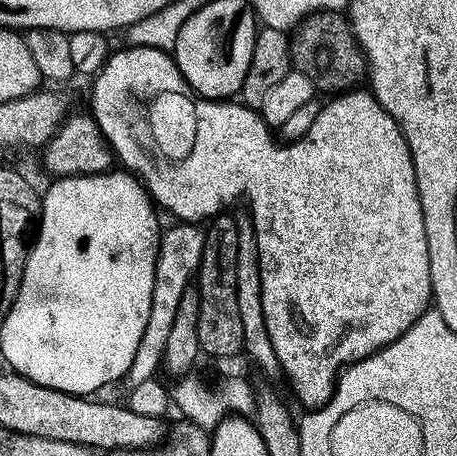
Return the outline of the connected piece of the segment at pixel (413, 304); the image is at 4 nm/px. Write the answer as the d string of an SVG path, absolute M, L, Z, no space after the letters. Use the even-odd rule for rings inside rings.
M128 46L117 52L109 53L107 64L100 69L99 74L95 75L92 86L92 107L90 113L92 119L96 122L96 127L104 134L104 141L112 147L112 153L115 161L120 162L125 171L131 174L133 178L139 178L140 183L146 187L148 197L152 199L153 203L161 211L169 210L173 214L173 219L179 220L184 224L200 224L205 220L211 220L217 214L227 211L228 205L231 204L235 198L244 197L248 201L246 206L247 213L252 216L252 223L254 224L254 232L258 240L258 264L260 265L260 275L262 276L262 313L266 315L266 332L270 332L270 344L274 344L274 352L278 356L278 364L280 365L283 377L288 377L288 382L292 385L292 394L298 401L304 405L304 408L319 408L332 399L332 393L336 391L336 379L344 373L345 369L353 366L355 362L360 362L364 358L369 358L372 354L377 354L382 348L389 346L394 340L398 340L403 336L408 329L415 324L420 317L423 316L424 311L429 309L432 302L432 281L430 280L430 252L426 248L426 224L422 220L422 204L418 200L418 188L414 180L414 160L410 156L410 148L406 144L406 140L402 136L402 132L398 128L398 124L388 113L382 108L382 104L378 104L378 100L374 95L364 88L357 88L341 93L339 96L333 97L333 102L324 102L318 112L318 120L314 120L314 124L310 124L310 132L306 132L306 136L302 136L296 142L283 142L274 137L273 131L264 123L263 118L260 117L257 111L250 107L241 104L236 100L213 100L210 98L199 97L189 89L186 79L183 78L182 72L176 66L173 55L167 50L159 50L158 48L146 48L145 46Z

